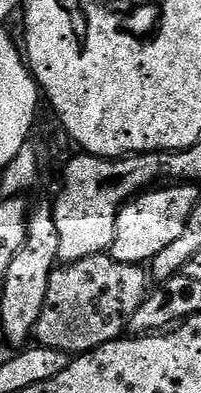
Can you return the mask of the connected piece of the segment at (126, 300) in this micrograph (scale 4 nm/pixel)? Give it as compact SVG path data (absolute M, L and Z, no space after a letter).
M112 254L85 258L53 269L47 302L39 316L35 340L42 348L70 354L94 352L126 335L131 318L149 296L151 276L140 264L115 262Z

